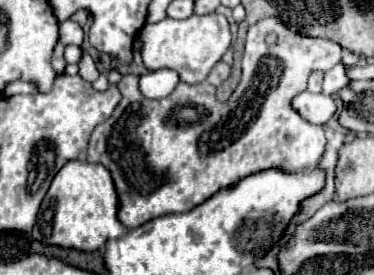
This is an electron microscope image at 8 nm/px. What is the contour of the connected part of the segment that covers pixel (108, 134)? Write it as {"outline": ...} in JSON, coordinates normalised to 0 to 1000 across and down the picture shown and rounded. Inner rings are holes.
{"outline":[[[714,62],[666,98],[650,200],[650,287],[607,375],[591,375],[575,353],[580,316],[618,258],[618,244],[607,244],[596,222],[575,236],[570,265],[559,265],[537,309],[479,302],[468,331],[436,360],[382,353],[372,338],[372,280],[334,273],[318,302],[329,360],[302,418],[249,476],[233,571],[243,593],[275,593],[302,636],[324,745],[318,804],[340,833],[361,833],[430,782],[511,767],[586,687],[612,680],[644,644],[698,615],[751,607],[762,622],[816,622],[842,607],[869,556],[869,469],[816,440],[805,411],[778,389],[778,367],[799,345],[799,331],[821,324],[821,287],[837,258],[874,258],[869,222],[912,222],[912,171],[901,156],[880,142],[810,135],[762,98],[741,62]],[[719,120],[741,120],[735,164],[714,164],[709,135]]]}

